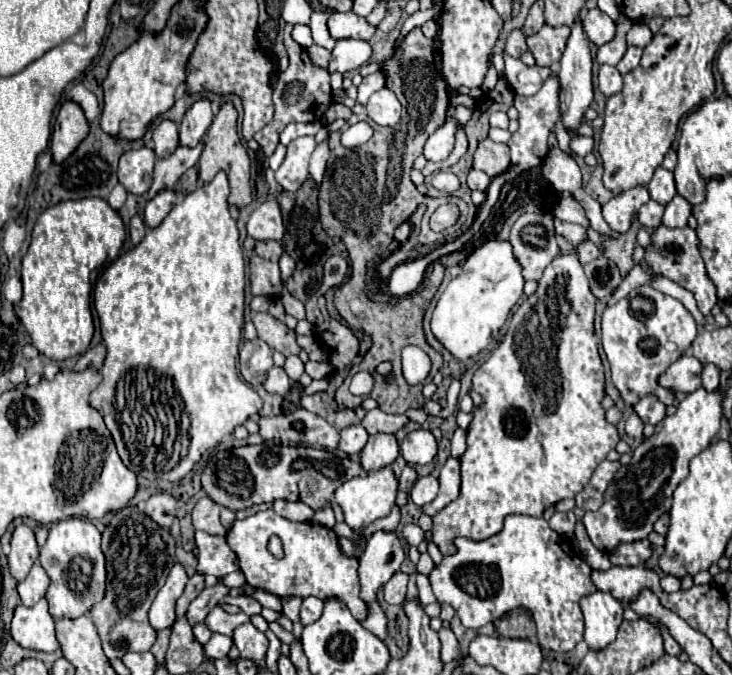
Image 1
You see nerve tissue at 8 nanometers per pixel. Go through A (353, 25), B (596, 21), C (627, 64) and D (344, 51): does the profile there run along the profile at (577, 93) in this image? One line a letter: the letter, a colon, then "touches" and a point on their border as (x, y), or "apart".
A: apart
B: touches (584, 30)
C: apart
D: apart

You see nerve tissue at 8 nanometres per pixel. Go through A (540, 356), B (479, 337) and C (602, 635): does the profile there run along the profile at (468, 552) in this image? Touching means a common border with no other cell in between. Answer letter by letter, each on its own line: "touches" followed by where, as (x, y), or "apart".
A: touches (476, 541)
B: apart
C: touches (581, 613)

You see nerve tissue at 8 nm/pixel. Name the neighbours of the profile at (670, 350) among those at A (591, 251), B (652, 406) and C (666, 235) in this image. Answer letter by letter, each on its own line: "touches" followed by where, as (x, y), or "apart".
A: apart
B: touches (655, 396)
C: touches (629, 292)

